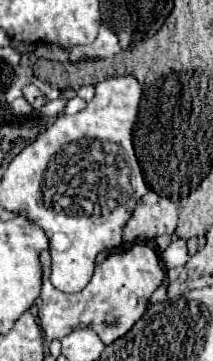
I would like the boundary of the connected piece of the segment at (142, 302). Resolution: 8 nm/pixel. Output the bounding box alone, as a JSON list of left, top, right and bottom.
[38,241,166,345]

